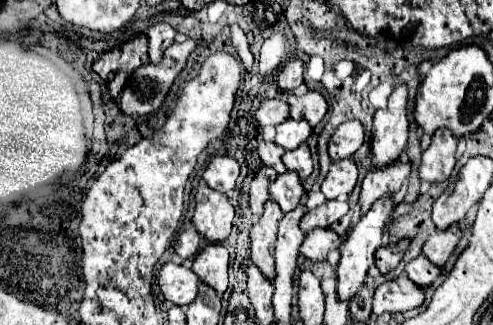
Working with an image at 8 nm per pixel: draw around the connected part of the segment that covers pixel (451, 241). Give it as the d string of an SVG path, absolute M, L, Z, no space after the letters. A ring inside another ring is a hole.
M453 224L451 228L443 230L443 232L435 232L427 238L427 242L423 244L423 254L439 268L445 268L449 256L455 252L459 240L463 238L463 232L457 224Z

